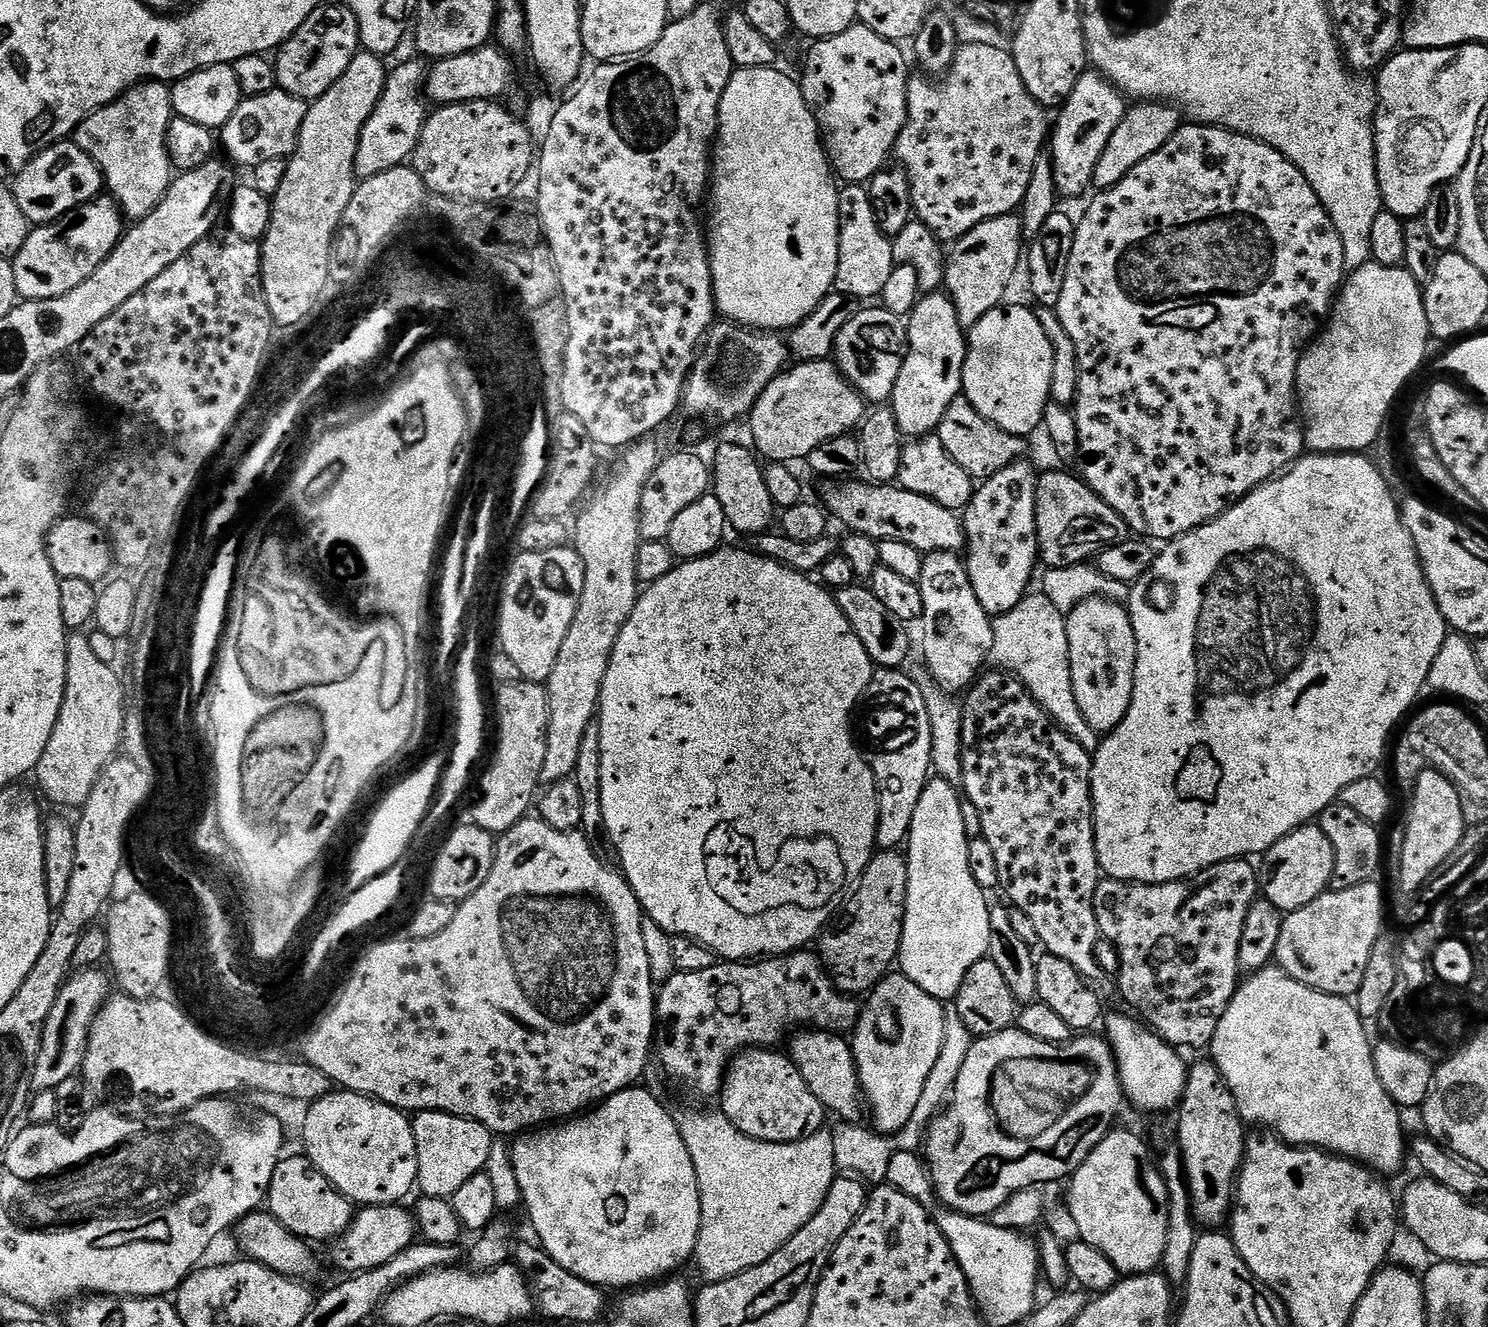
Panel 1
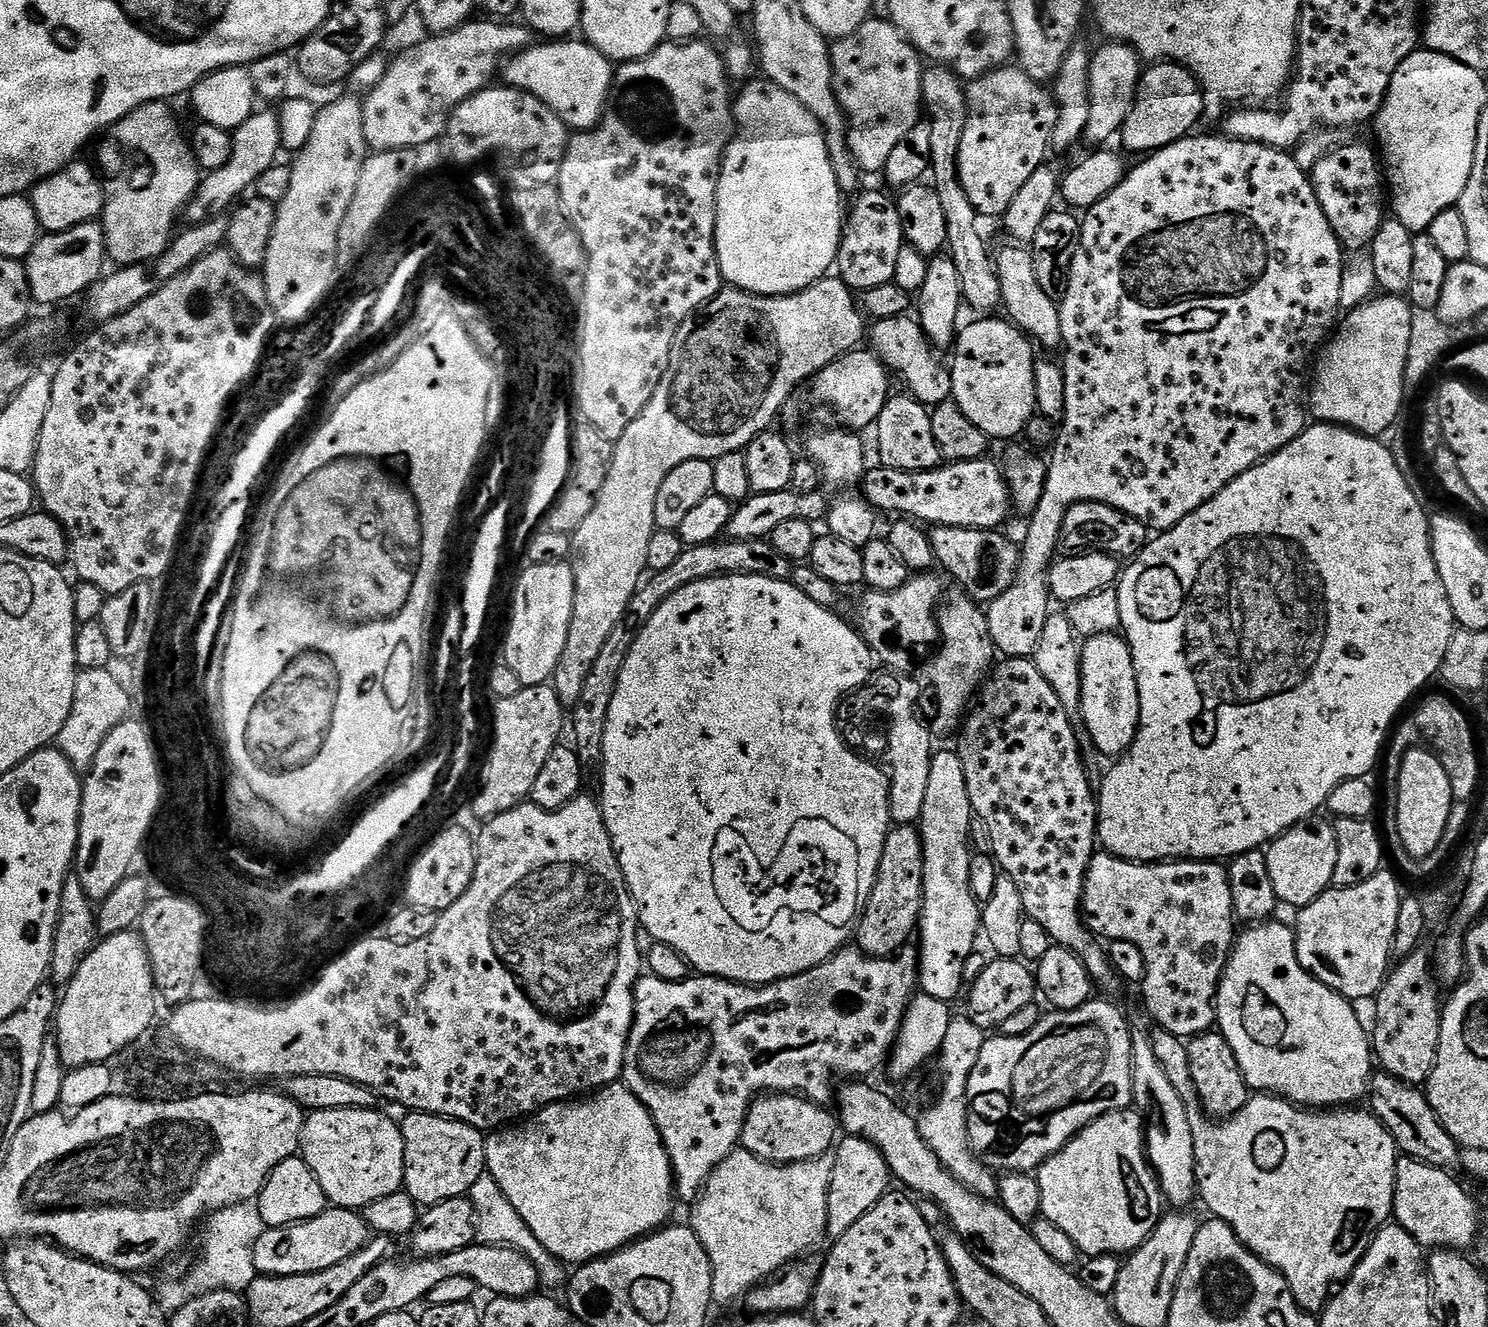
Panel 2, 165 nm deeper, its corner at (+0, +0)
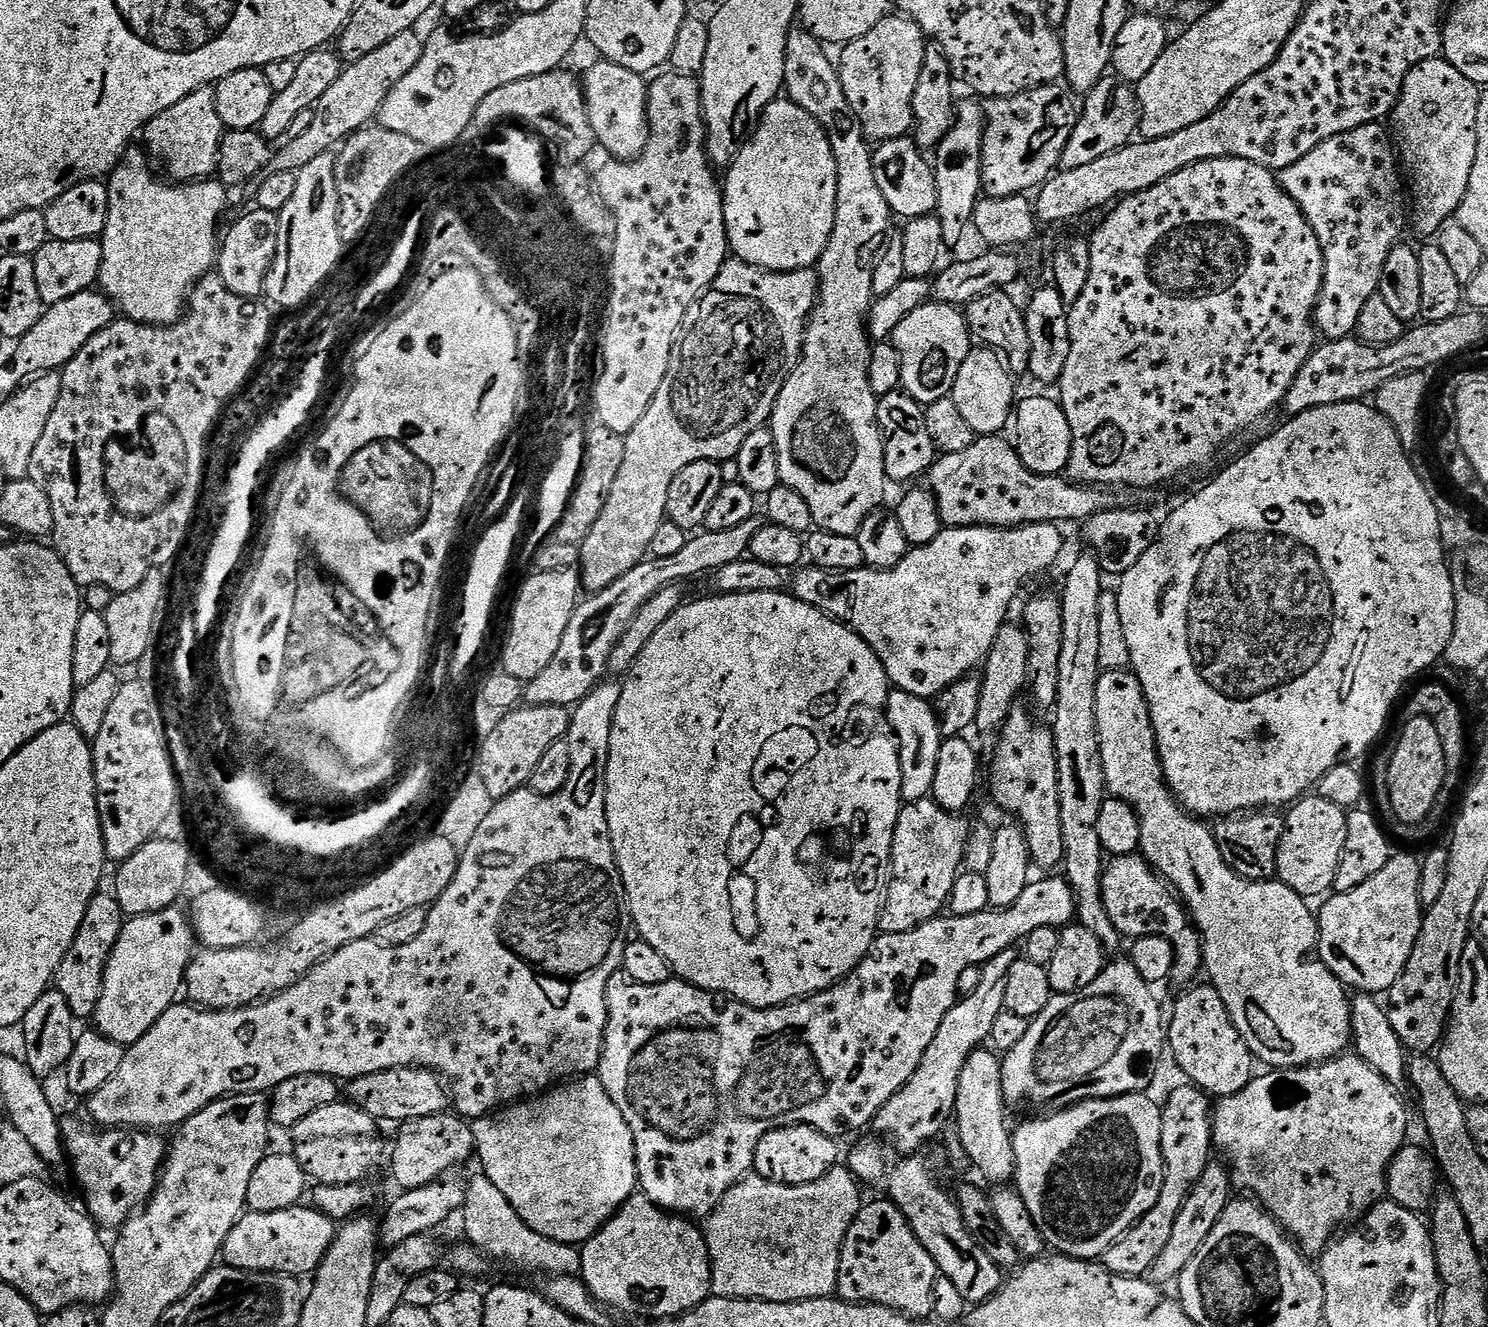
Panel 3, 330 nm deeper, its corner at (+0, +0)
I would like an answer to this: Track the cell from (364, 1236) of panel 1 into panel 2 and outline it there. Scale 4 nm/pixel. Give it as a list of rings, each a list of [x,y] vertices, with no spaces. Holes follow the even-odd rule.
[[[328,1207],[318,1218],[310,1218],[306,1222],[298,1222],[281,1228],[266,1228],[254,1249],[254,1266],[260,1274],[266,1276],[301,1276],[314,1274],[322,1270],[330,1270],[330,1266],[338,1266],[346,1262],[358,1250],[362,1250],[370,1239],[370,1229],[363,1215],[350,1208]]]

